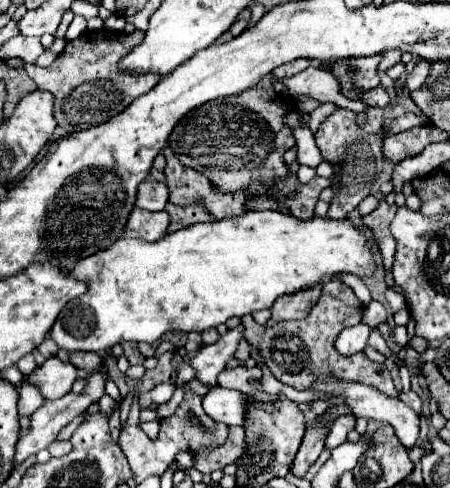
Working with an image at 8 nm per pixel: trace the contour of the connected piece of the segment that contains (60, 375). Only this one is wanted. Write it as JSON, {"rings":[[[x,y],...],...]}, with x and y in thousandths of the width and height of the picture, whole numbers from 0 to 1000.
{"rings":[[[129,732],[102,736],[67,768],[49,773],[49,785],[80,789],[98,818],[133,818],[138,809],[156,805],[164,781],[169,781],[169,752],[160,744],[133,740]]]}

